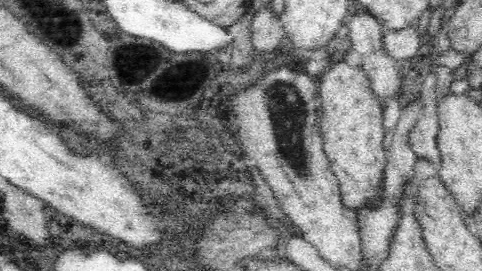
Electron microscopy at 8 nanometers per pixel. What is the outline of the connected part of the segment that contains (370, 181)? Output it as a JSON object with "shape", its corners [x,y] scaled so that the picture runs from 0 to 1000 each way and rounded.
{"shape":[[[695,214],[664,277],[660,347],[670,550],[687,627],[701,657],[712,749],[739,782],[751,768],[788,760],[803,605],[795,539],[795,391],[772,332],[759,262],[747,240],[728,244],[707,214]]]}

